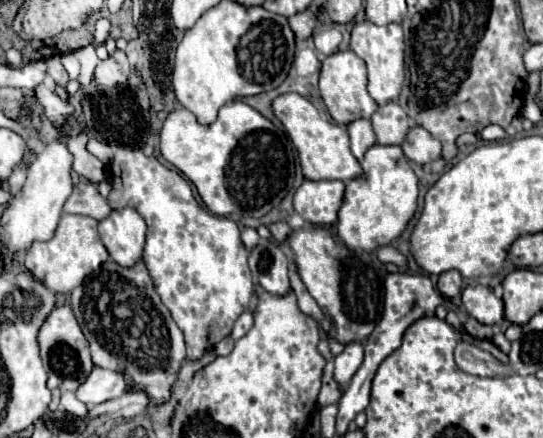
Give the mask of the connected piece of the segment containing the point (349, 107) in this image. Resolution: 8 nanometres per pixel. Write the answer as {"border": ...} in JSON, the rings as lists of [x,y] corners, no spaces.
{"border":[[[353,50],[335,52],[323,60],[321,74],[319,74],[319,92],[321,92],[321,98],[323,98],[331,118],[337,124],[349,124],[357,118],[371,118],[373,112],[379,108],[377,102],[367,92],[365,62]]]}

